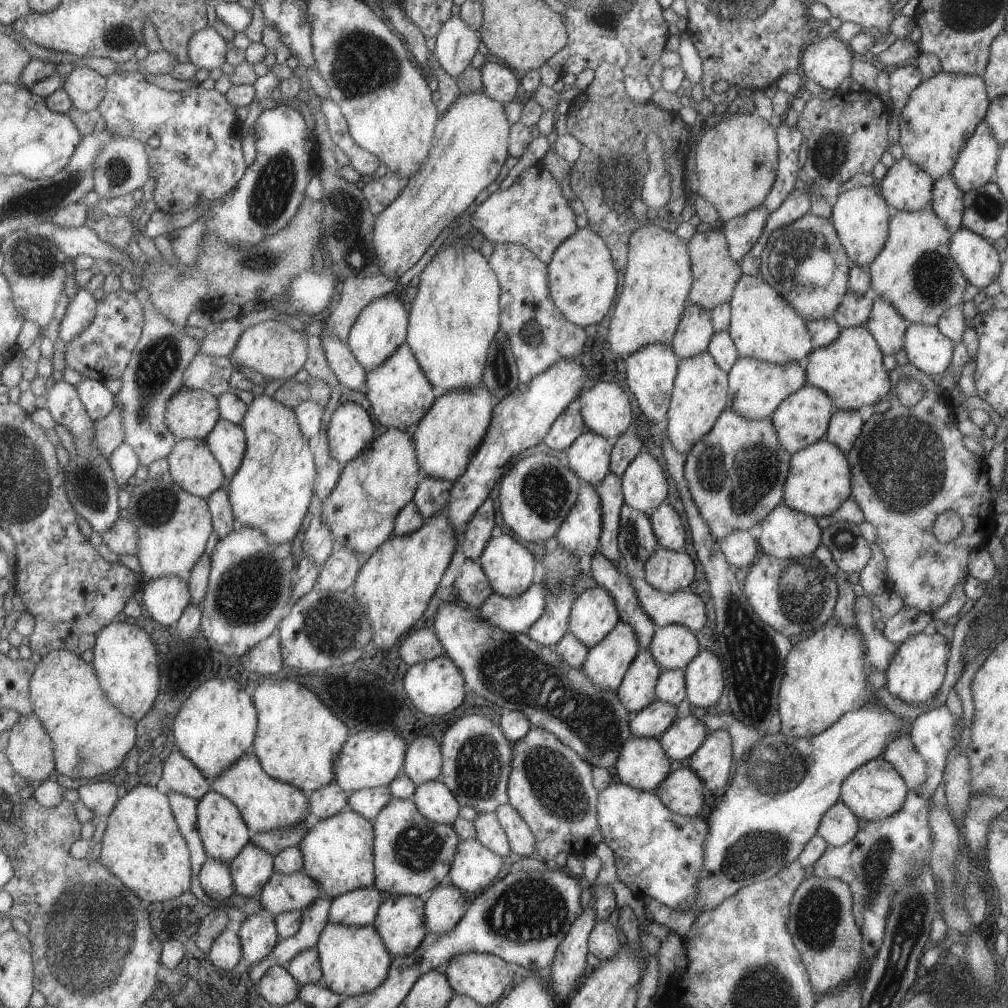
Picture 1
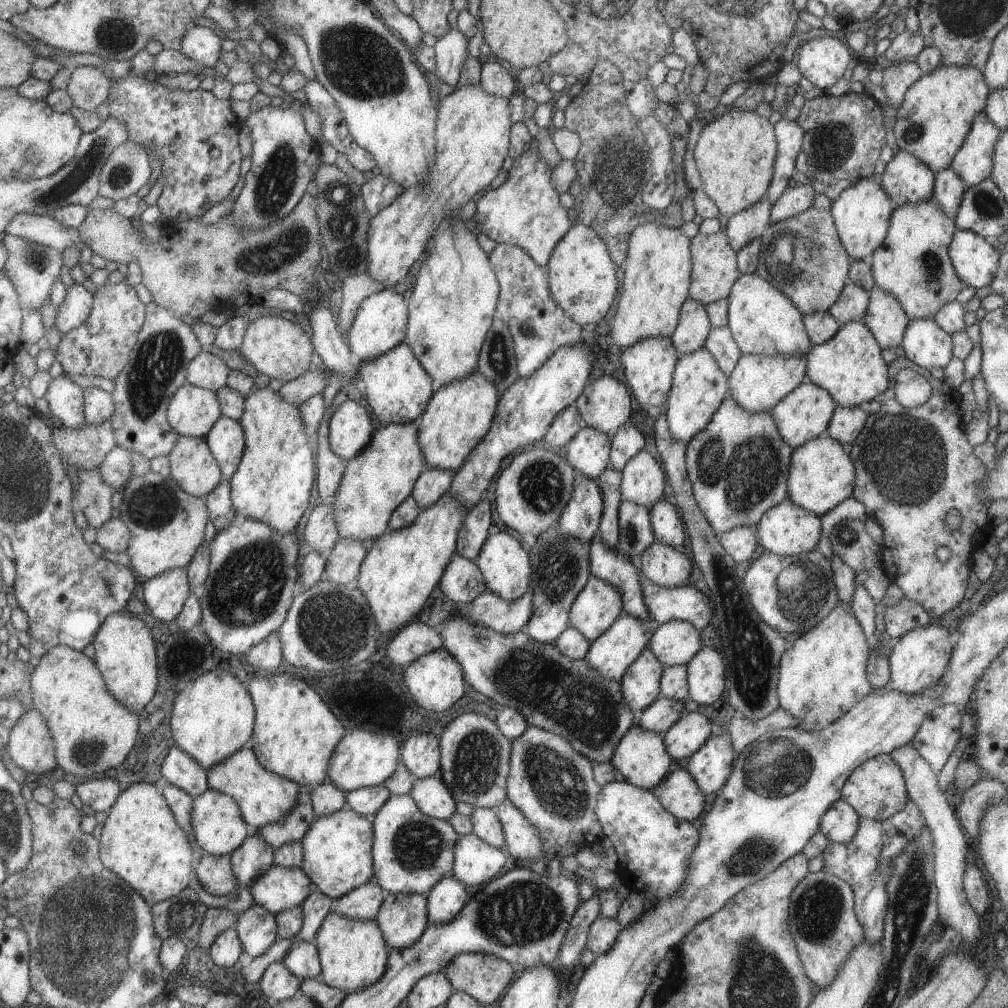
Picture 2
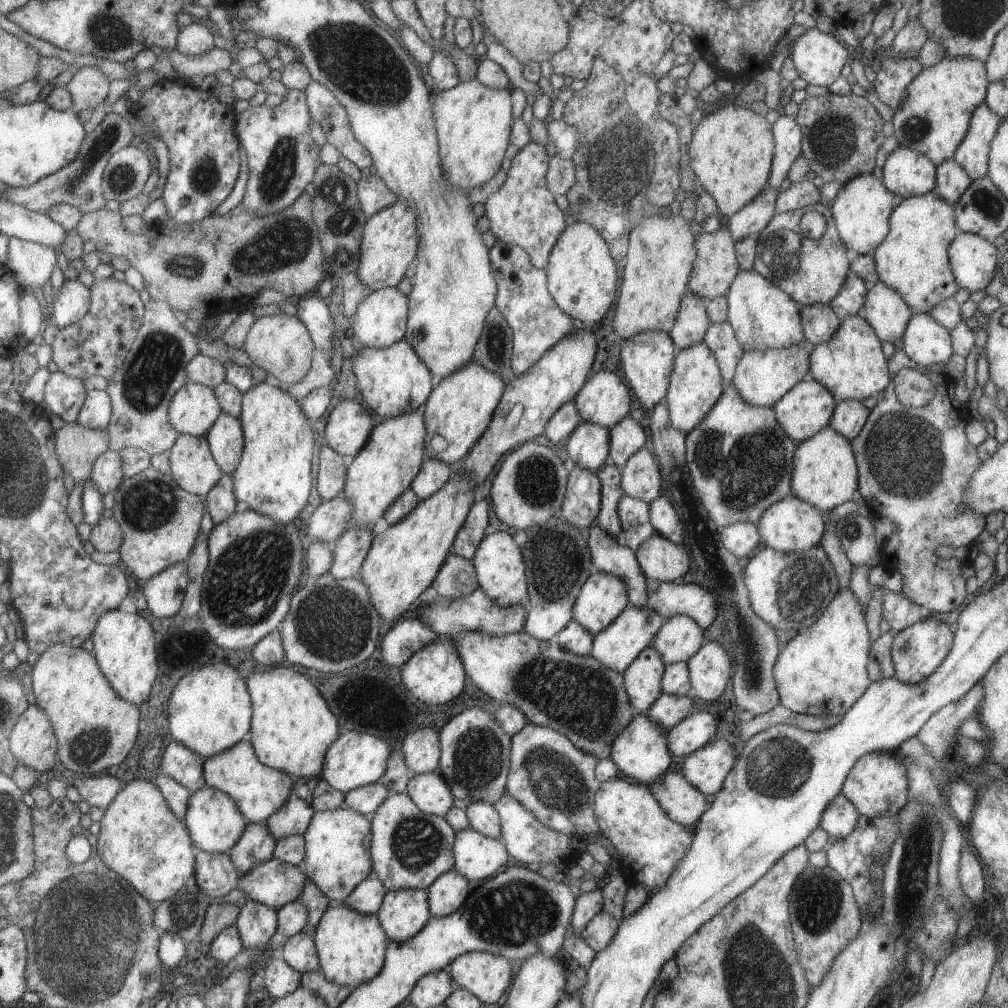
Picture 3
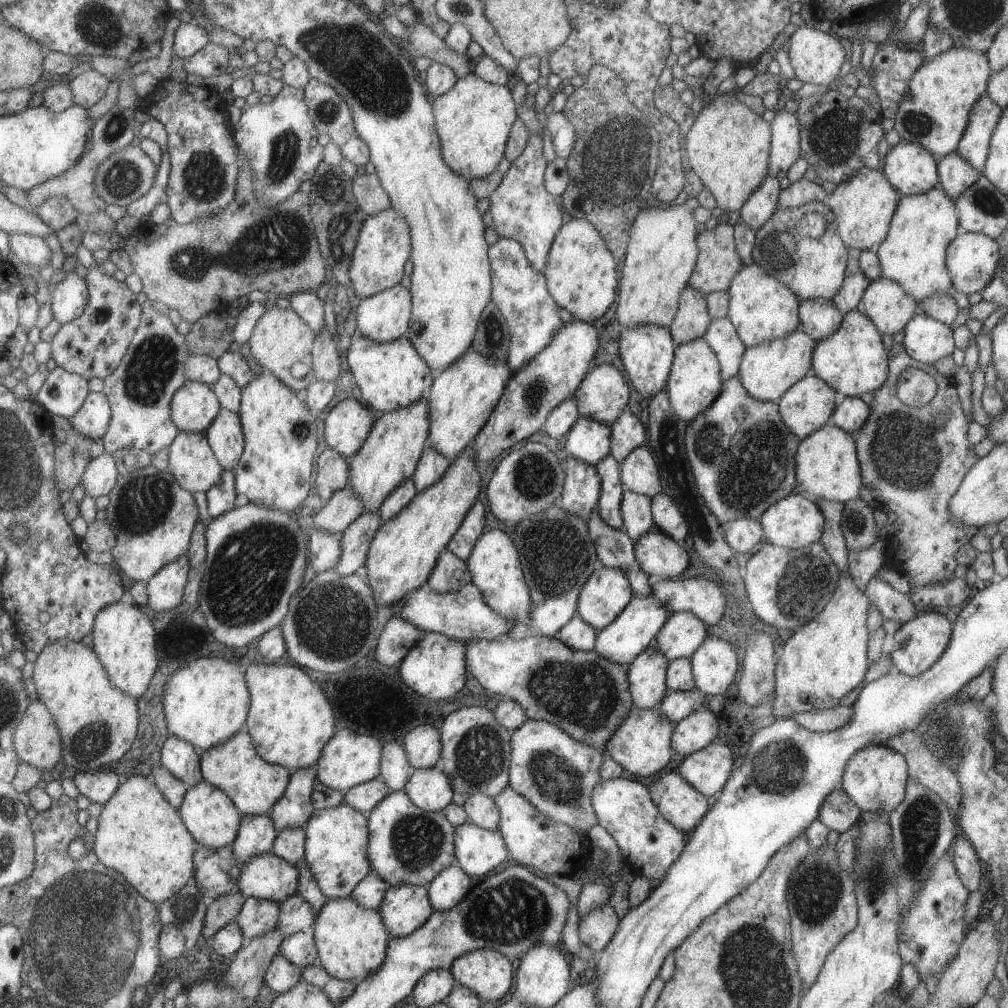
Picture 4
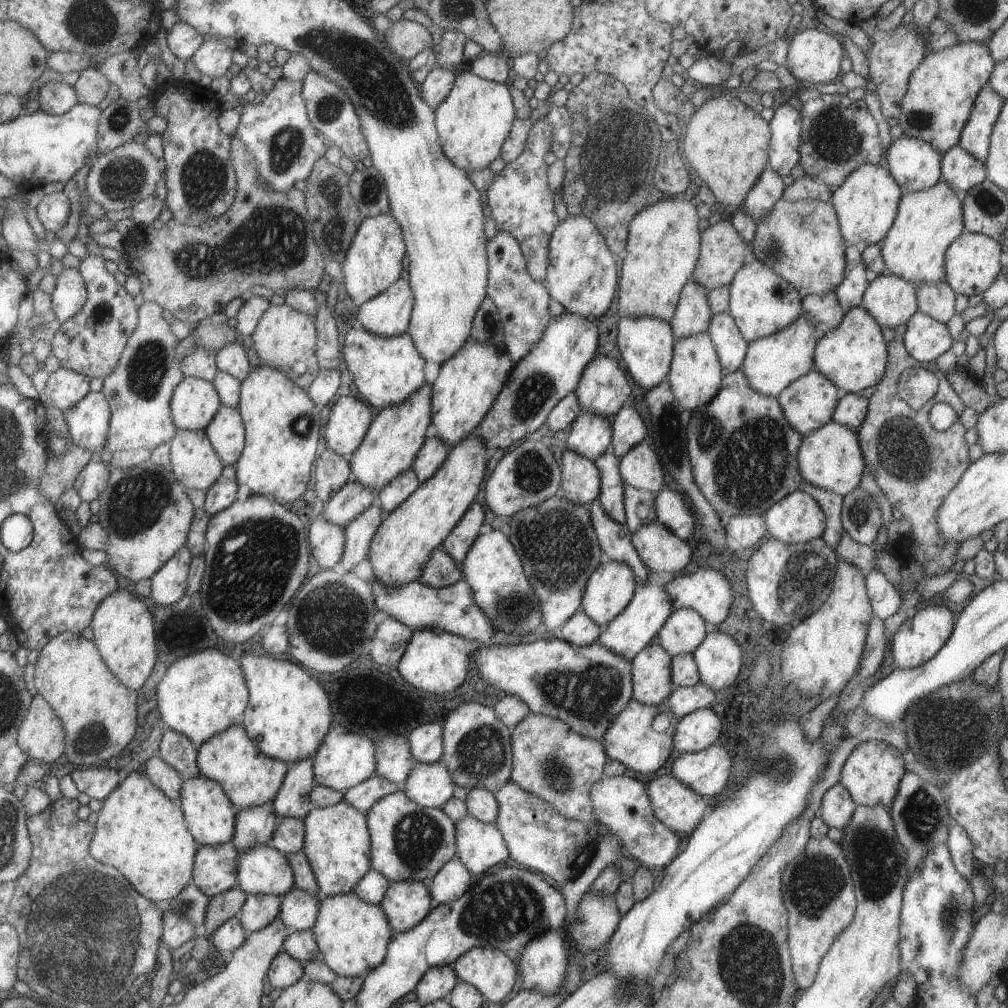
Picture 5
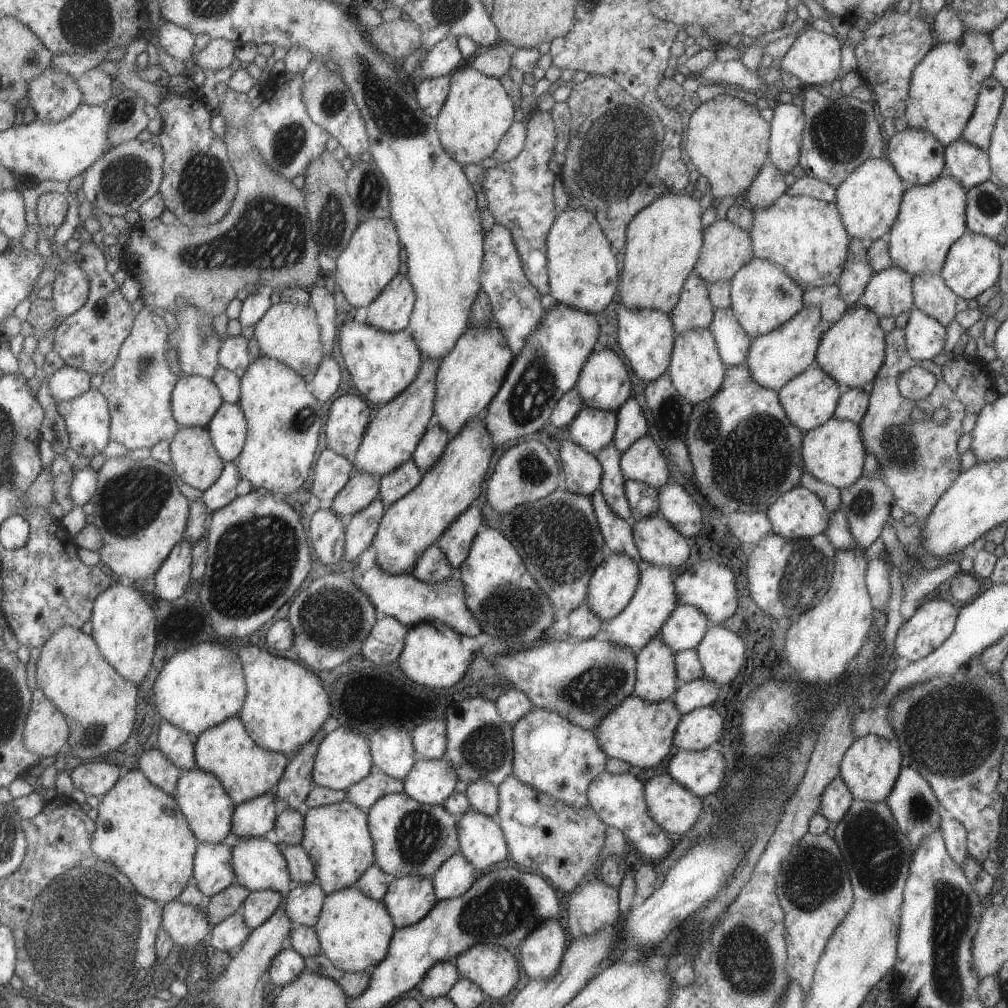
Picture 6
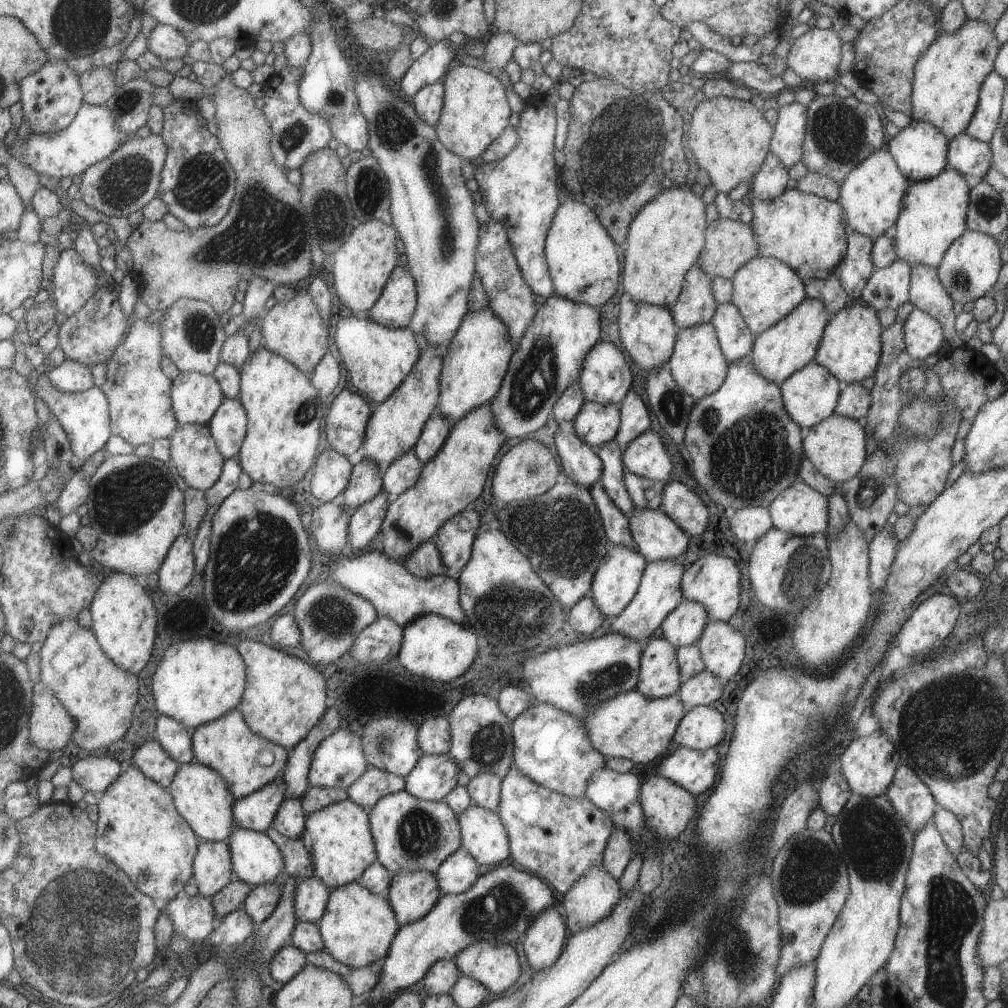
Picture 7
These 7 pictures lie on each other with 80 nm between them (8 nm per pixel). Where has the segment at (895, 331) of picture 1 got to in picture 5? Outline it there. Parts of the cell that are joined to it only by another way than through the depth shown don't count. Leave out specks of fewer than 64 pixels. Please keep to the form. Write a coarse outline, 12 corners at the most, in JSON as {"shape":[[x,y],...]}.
{"shape":[[870,277],[860,307],[879,328],[917,312],[913,284]]}

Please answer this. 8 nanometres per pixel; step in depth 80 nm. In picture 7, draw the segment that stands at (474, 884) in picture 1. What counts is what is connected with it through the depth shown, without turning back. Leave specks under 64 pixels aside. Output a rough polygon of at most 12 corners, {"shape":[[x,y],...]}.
{"shape":[[470,805],[456,818],[461,847],[478,866],[510,856],[496,812]]}

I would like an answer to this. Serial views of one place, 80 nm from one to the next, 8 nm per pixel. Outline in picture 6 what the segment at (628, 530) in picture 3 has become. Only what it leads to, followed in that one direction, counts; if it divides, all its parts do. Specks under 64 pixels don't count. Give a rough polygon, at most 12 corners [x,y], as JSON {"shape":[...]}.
{"shape":[[624,479],[633,520],[658,514],[658,488]]}

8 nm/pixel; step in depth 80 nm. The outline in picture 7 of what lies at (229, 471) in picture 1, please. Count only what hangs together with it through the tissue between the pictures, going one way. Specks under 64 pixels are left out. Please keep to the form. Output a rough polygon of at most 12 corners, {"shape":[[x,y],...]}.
{"shape":[[224,397],[206,425],[224,460],[246,433],[240,400]]}

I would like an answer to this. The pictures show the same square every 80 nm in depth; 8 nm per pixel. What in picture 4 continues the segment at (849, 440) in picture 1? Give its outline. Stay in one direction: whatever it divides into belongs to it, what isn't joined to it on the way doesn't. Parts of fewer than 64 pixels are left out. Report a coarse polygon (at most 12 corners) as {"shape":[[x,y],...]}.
{"shape":[[845,397],[829,421],[853,436],[869,416],[859,397]]}

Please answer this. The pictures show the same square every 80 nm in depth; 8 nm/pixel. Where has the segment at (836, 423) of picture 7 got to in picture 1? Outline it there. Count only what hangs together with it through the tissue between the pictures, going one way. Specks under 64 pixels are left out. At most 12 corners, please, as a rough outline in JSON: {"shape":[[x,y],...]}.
{"shape":[[823,438],[790,456],[782,503],[819,520],[850,498],[845,453]]}

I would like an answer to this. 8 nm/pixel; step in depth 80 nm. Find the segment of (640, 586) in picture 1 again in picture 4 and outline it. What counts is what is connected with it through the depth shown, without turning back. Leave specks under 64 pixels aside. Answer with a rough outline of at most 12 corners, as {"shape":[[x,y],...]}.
{"shape":[[703,576],[650,590],[668,615],[691,612],[706,627],[725,610],[724,588]]}

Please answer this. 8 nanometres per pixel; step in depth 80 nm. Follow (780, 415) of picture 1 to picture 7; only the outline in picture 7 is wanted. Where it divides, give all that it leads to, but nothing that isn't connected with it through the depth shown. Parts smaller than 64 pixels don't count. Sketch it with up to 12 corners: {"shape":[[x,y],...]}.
{"shape":[[814,361],[779,386],[801,430],[834,414],[839,382]]}

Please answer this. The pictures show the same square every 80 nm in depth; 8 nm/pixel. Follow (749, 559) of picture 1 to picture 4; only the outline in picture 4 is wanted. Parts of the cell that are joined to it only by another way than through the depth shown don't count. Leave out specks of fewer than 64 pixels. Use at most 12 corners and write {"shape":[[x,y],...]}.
{"shape":[[731,520],[721,525],[727,546],[747,552],[763,540],[758,520]]}

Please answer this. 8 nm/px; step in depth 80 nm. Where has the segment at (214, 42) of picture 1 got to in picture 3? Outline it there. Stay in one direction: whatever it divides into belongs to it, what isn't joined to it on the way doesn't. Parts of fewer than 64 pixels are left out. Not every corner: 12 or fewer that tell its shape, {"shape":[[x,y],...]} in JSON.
{"shape":[[205,24],[185,25],[177,34],[176,50],[203,56],[213,46]]}

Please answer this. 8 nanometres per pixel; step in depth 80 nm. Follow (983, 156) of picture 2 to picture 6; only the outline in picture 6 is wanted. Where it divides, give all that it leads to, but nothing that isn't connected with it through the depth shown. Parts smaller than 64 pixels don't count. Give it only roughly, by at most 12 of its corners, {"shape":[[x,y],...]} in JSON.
{"shape":[[983,80],[961,140],[987,152],[1006,90]]}

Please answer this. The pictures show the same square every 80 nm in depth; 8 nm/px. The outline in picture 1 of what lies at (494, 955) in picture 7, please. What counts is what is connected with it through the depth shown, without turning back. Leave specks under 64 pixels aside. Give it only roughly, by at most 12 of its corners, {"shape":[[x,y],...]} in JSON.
{"shape":[[467,952],[447,960],[456,995],[480,1007],[504,997],[513,968],[497,956]]}

